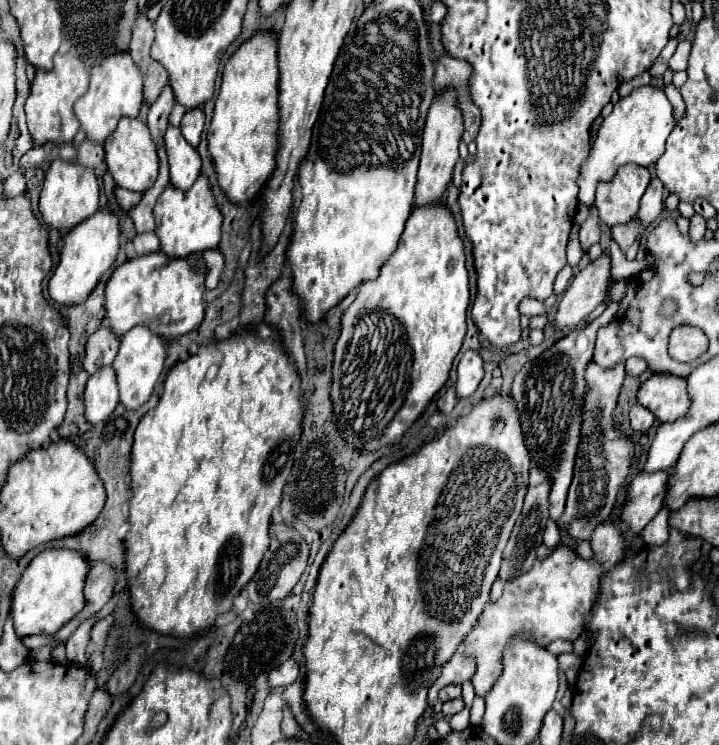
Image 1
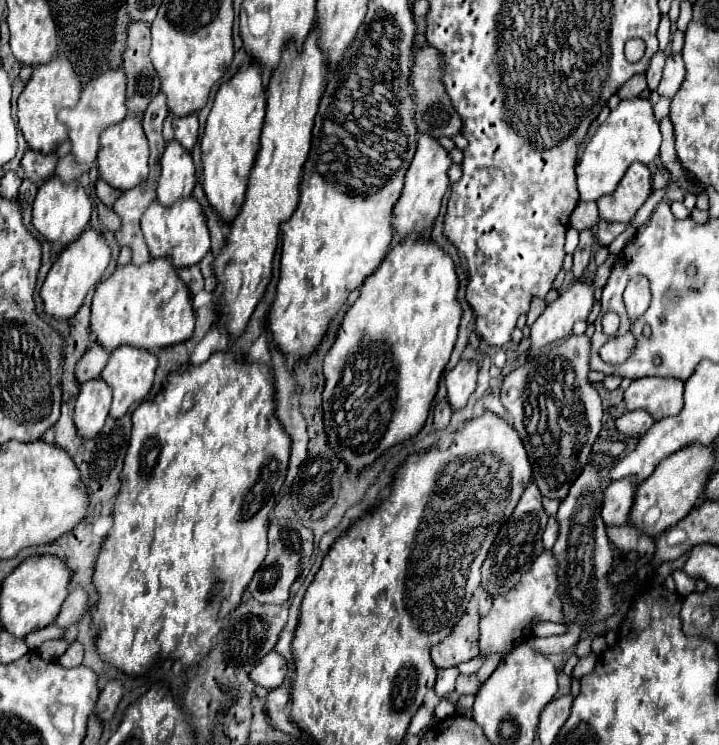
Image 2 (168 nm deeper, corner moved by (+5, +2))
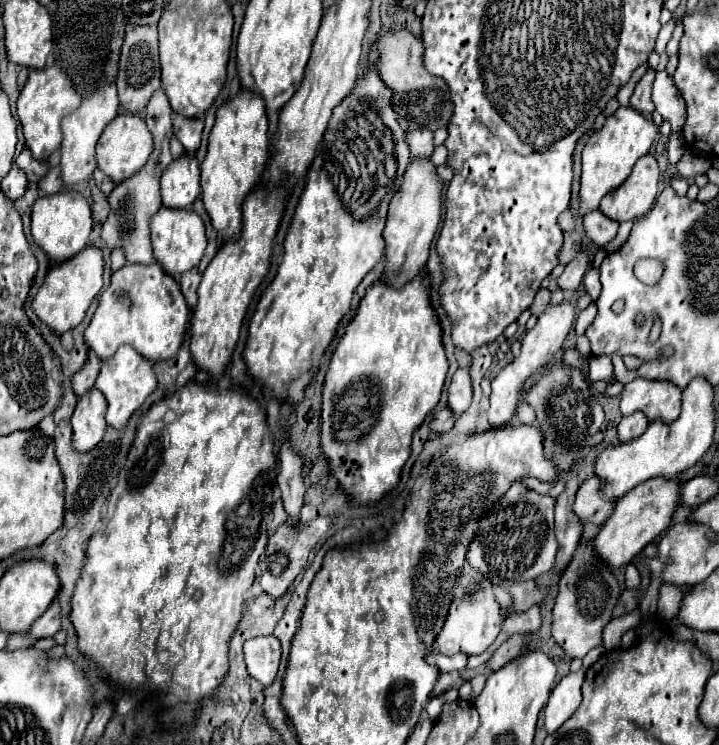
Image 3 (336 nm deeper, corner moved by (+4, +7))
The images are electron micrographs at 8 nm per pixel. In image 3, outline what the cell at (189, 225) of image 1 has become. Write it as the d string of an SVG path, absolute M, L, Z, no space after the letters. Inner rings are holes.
M160 208L150 220L150 238L154 246L154 258L170 272L170 276L178 278L182 272L198 266L206 250L206 230L202 218L194 210L174 210L174 208Z

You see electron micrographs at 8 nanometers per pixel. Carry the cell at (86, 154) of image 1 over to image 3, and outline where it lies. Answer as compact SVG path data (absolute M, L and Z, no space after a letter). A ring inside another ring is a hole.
M60 166L52 168L52 170L46 174L46 180L42 180L42 184L38 184L38 188L40 188L44 194L54 194L54 192L64 190L64 182L62 182L62 176L60 176Z

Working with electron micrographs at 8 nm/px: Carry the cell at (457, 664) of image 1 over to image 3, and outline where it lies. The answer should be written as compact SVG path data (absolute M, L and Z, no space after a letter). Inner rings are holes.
M466 566L454 586L454 600L444 628L434 640L434 650L444 656L452 656L458 652L466 652L468 656L482 654L498 636L500 626L500 606L492 596L492 584L484 576L478 576L478 572L474 572L470 566Z

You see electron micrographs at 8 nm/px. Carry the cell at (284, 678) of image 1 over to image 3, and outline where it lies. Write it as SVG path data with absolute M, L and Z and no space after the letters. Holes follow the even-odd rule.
M260 636L244 642L244 662L250 678L258 680L262 686L274 682L280 666L280 642L274 636Z

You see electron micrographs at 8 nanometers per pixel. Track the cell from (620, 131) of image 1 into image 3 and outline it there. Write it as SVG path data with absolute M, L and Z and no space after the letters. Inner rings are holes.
M620 106L606 124L596 130L582 150L582 180L580 180L580 212L586 214L598 208L604 194L618 188L630 174L636 160L650 152L658 134L658 124L634 110L632 106Z

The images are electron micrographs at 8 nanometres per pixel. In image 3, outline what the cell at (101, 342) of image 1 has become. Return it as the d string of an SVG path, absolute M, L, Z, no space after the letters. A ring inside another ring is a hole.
M90 350L90 356L88 356L86 364L84 364L84 366L74 374L74 378L72 378L72 390L76 392L76 396L86 394L86 392L94 386L96 376L98 376L98 372L100 372L100 366L102 366L102 360Z

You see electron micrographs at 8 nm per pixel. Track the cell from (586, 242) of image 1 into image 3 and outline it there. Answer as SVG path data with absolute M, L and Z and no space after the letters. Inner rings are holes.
M582 248L578 252L578 256L566 266L564 274L558 278L558 286L562 290L576 290L580 286L584 274L586 274L586 270L588 270L588 266L590 266L590 258L588 258L586 248Z

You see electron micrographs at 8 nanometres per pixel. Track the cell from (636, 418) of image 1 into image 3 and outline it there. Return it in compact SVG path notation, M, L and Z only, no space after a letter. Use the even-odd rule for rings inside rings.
M634 412L630 416L622 416L622 420L618 424L620 442L626 442L626 440L632 440L632 438L640 436L646 430L646 426L648 426L648 418L642 412Z

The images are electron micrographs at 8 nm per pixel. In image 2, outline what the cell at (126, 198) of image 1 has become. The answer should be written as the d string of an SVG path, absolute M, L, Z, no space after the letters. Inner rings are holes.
M97 179L95 189L97 189L97 197L99 197L107 207L113 207L113 203L115 203L115 201L119 199L119 195L121 195L119 189L107 185L103 179Z

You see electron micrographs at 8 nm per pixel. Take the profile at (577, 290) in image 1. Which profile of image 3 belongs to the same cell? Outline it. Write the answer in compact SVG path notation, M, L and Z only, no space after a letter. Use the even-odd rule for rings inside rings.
M564 300L562 304L550 304L546 312L538 318L536 326L524 336L522 352L518 358L514 358L508 366L504 366L496 378L492 380L492 396L490 396L490 408L488 408L488 422L490 426L502 426L508 424L514 416L514 408L518 404L518 396L524 392L524 380L530 378L534 372L544 370L544 366L552 360L552 356L562 348L566 334L570 332L576 318L576 304L570 300Z

